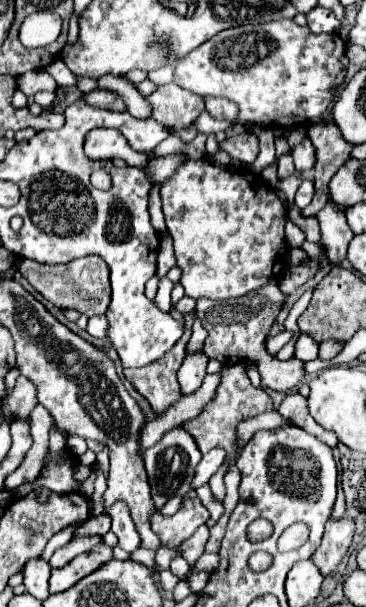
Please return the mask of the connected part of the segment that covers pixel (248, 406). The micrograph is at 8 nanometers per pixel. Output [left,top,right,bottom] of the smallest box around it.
[181,364,273,502]

